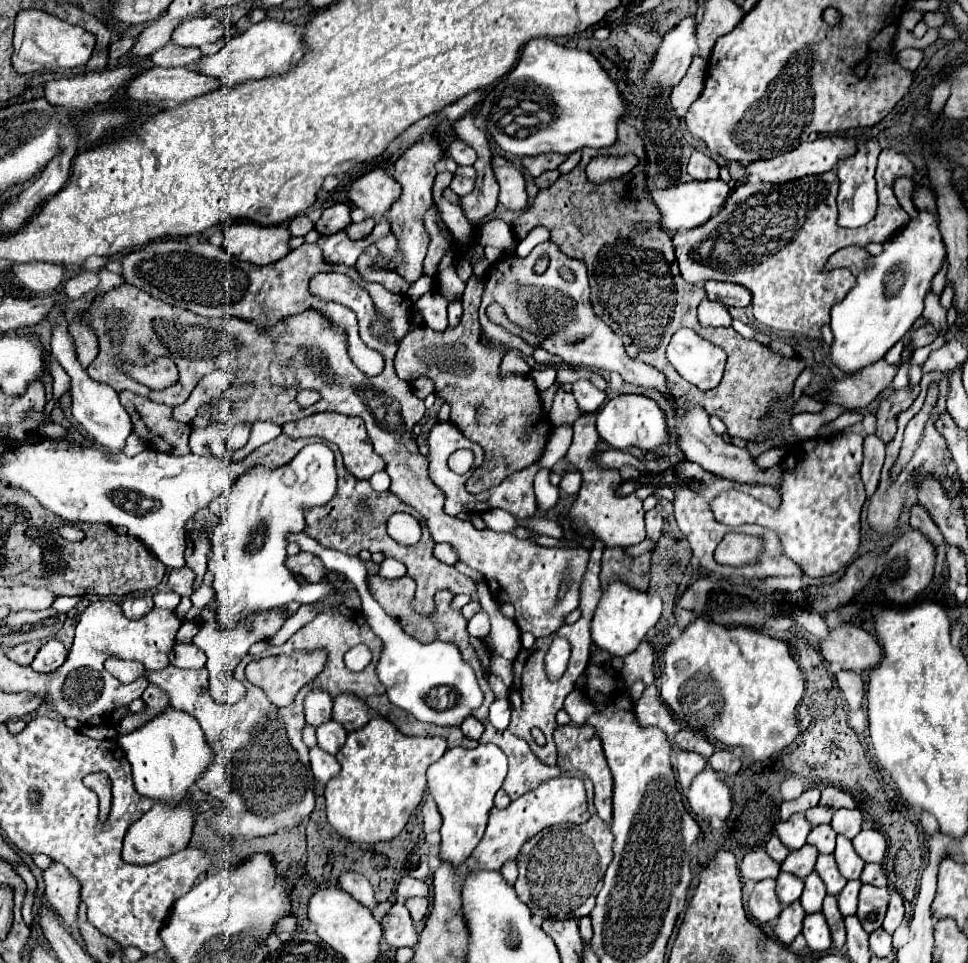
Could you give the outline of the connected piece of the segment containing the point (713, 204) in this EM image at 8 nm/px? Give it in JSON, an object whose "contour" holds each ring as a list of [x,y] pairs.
{"contour":[[[716,179],[716,181],[690,181],[690,183],[666,187],[666,189],[656,189],[656,191],[652,191],[652,199],[660,211],[658,225],[662,225],[662,229],[666,229],[666,231],[694,229],[698,225],[704,225],[710,217],[714,217],[722,209],[728,195],[730,195],[730,187],[720,179]]]}

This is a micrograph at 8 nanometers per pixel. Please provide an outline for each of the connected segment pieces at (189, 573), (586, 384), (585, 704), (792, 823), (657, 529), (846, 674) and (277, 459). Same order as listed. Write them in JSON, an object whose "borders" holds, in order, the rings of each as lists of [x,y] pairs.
{"borders":[[[[182,567],[182,569],[172,569],[170,577],[168,577],[168,585],[174,593],[178,593],[180,597],[190,597],[193,593],[192,583],[195,579],[195,573],[190,567]]],[[[578,381],[578,383],[574,383],[572,395],[576,397],[578,407],[584,413],[594,413],[606,401],[606,393],[596,389],[590,381]]],[[[574,689],[572,693],[568,693],[568,697],[564,701],[564,711],[570,715],[572,723],[580,727],[580,725],[586,725],[590,715],[598,713],[598,707],[590,699],[586,699],[586,695],[582,691]]],[[[794,813],[794,817],[790,817],[788,821],[780,821],[776,825],[776,835],[790,851],[794,851],[806,843],[810,829],[812,829],[812,825],[810,825],[810,821],[806,821],[804,813]]],[[[650,511],[646,513],[646,533],[652,541],[658,541],[660,533],[662,533],[662,527],[664,527],[664,519],[658,511]]],[[[838,671],[836,675],[836,681],[838,681],[838,687],[842,689],[848,705],[852,711],[860,709],[862,703],[864,703],[864,681],[862,681],[862,675],[856,673],[856,671]]],[[[282,433],[280,437],[276,437],[270,443],[258,447],[256,451],[252,451],[244,459],[244,467],[252,465],[252,463],[262,463],[270,469],[276,469],[276,467],[288,463],[302,447],[306,447],[306,439],[290,439]]]]}

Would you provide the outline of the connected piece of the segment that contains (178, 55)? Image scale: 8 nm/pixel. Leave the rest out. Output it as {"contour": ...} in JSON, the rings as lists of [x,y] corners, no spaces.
{"contour":[[[168,43],[152,53],[152,61],[158,67],[186,67],[198,57],[202,57],[198,47],[178,47],[174,43]]]}

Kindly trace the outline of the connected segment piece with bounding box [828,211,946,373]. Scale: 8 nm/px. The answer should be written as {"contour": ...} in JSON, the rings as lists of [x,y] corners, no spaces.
{"contour":[[[920,211],[918,219],[910,219],[902,233],[884,243],[884,253],[870,261],[870,269],[856,277],[856,287],[832,307],[830,329],[834,341],[830,345],[830,363],[844,373],[856,373],[880,361],[922,315],[924,295],[930,291],[932,277],[942,267],[944,255],[946,249],[936,217]]]}

